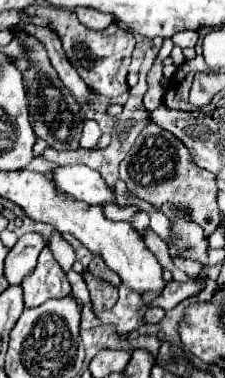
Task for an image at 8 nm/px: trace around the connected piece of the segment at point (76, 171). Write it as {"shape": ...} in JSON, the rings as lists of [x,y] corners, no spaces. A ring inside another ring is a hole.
{"shape":[[[60,166],[52,174],[56,188],[76,200],[88,204],[104,204],[104,200],[116,200],[116,194],[104,184],[102,176],[88,166]]]}

